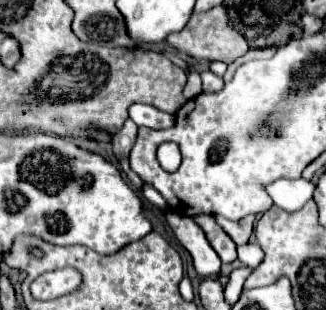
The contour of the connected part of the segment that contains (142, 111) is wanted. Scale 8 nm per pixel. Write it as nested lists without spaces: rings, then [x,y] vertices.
[[[132,104],[128,108],[130,118],[138,124],[138,126],[146,126],[146,128],[156,128],[156,130],[164,130],[174,126],[175,115],[166,114],[154,106],[146,106],[146,104]]]

